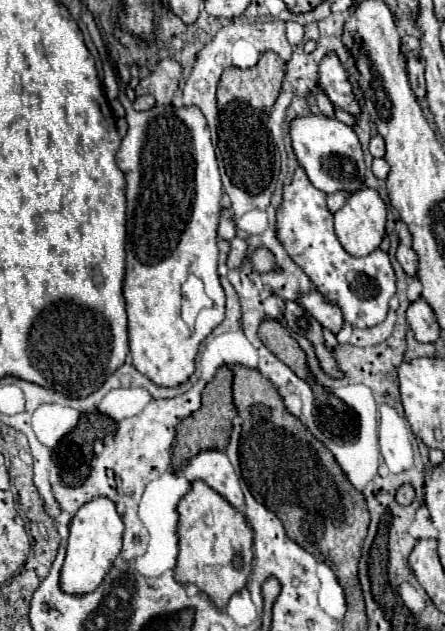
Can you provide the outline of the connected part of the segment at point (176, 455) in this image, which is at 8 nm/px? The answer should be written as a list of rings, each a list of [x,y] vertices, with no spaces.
[[[224,365],[216,371],[216,377],[206,385],[202,393],[202,407],[176,427],[176,443],[174,443],[174,453],[172,453],[174,471],[180,471],[190,459],[194,459],[202,451],[226,449],[230,433],[232,433],[234,417],[236,417],[236,407],[232,403],[232,371],[230,367]]]

